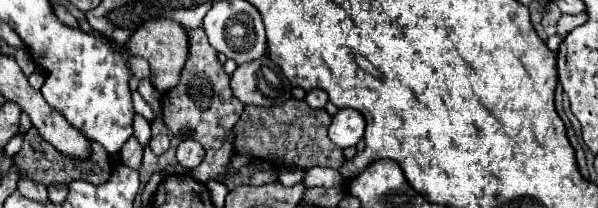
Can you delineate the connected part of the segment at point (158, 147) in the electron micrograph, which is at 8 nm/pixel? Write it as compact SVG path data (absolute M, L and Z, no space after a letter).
M158 134L150 140L150 150L156 154L156 156L162 156L166 150L170 148L170 138L166 134Z

